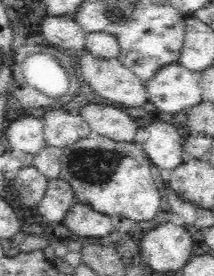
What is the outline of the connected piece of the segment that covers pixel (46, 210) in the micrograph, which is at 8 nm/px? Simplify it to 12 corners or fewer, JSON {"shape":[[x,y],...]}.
{"shape":[[63,179],[48,180],[37,213],[45,225],[63,223],[76,202]]}

